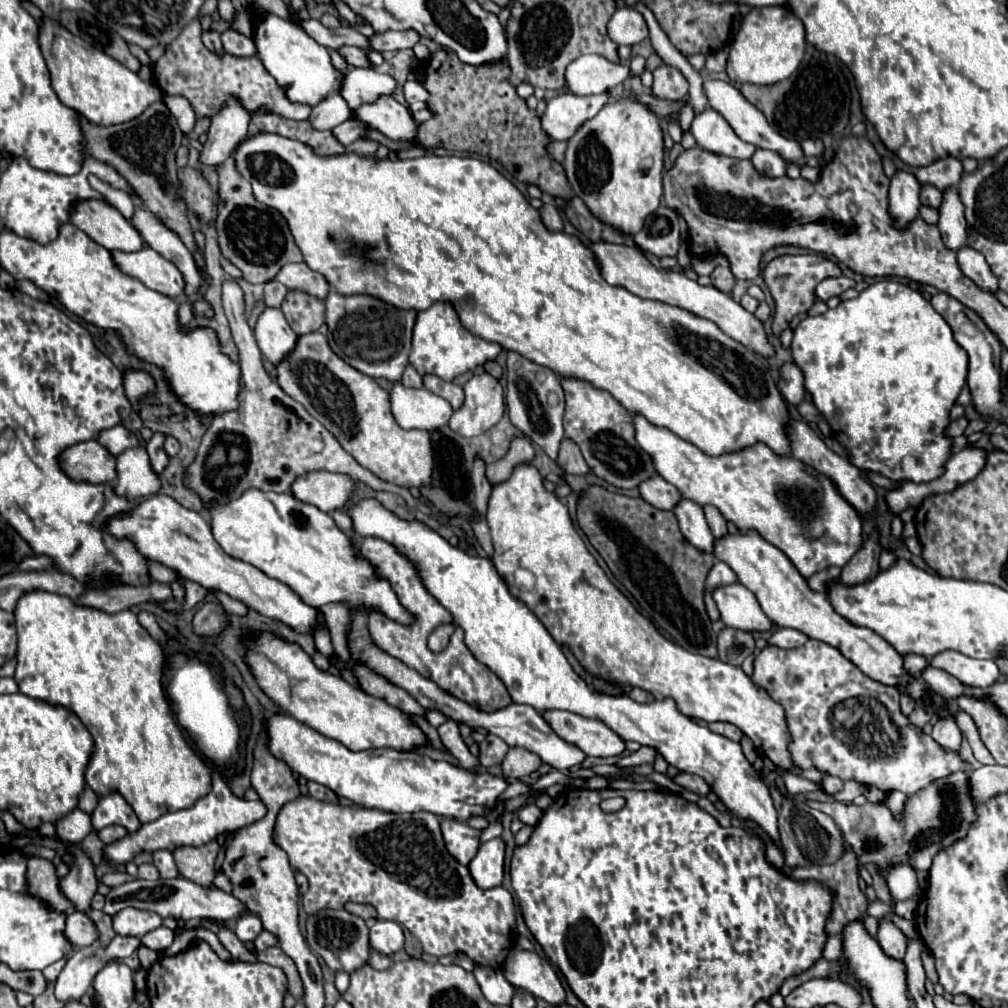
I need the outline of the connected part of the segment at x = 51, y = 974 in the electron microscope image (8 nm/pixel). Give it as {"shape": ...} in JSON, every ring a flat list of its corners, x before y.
{"shape":[[65,958,63,960,57,960,57,962,53,962,51,966,47,966,45,970,43,970,43,976,45,976,45,980,47,982,55,982,57,980,57,976,59,976,59,972,63,970,63,966,65,966]]}

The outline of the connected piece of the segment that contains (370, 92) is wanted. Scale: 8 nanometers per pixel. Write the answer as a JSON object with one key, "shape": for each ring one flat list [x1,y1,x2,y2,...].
{"shape":[[353,68,345,76,345,90,341,90,341,96,351,110,357,110,363,104,377,102,381,96,393,96,395,88,397,84,389,74,381,74,373,68]]}

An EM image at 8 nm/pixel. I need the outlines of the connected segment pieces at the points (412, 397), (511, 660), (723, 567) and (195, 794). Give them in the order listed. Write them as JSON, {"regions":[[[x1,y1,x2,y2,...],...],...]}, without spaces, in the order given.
{"regions":[[[393,382,389,390,391,412,397,424,405,430,437,430,451,418,451,406,445,398,429,392,427,388,407,388,401,382]],[[363,498,361,502,351,504,347,514,353,520,353,532,357,536,373,536,389,542,415,566,427,592,435,596,453,614,455,624,463,628,465,644,471,654,501,678,515,704,533,706,541,714,545,710,567,710,605,722,625,742,633,740,641,746,649,746,657,750,669,766,705,778,737,818,755,820,767,834,771,834,775,844,779,844,777,812,769,788,759,772,747,762,737,742,713,734,707,726,683,716,671,698,639,704,625,694,607,696,589,688,537,616,521,600,509,594,505,580,489,558,465,554,427,524,419,520,403,520,375,498]],[[715,562,707,580,705,580,705,606,707,606,707,612,709,612,709,618,715,622,719,620,719,610,717,610,717,604,713,602,713,590,721,588,721,586,729,586,729,584,735,584,737,582,737,574,733,574,731,566,725,564,725,562]],[[35,590,35,592,29,592,25,594,19,602,17,602,17,608,15,608,15,622,17,622,17,634,19,634,19,646,17,646,17,670,15,670,15,680,19,684,19,692,31,696,31,698,37,698,37,700,43,700,47,704,53,704,53,706,63,706,67,710,71,710,81,722,83,726,89,730,89,734,93,736,95,740,95,748,93,748,93,758,89,760,89,766,87,766,87,772,85,772,85,780,87,780,87,786,97,794,97,796,107,796,107,794,121,794,129,806,135,810,137,818,147,824,147,822,153,822,157,818,161,818,161,814,169,812,171,806,169,804,193,804,197,802,197,798,209,794,211,790,211,772,209,768,205,766,205,762,201,760,201,756,191,750,183,738,183,732,181,728,177,726,177,720,175,720,175,714,167,702,167,696,165,696,165,688,163,688,163,674,165,674,165,656,163,656,163,650,161,646,147,634,145,628,141,628,141,624,137,622,137,616,131,612,131,610,123,610,123,612,117,612,117,614,105,614,101,610,91,610,91,608,79,608,73,604,71,598,67,596,59,596,59,594,49,594,49,592,41,592,41,590]]]}

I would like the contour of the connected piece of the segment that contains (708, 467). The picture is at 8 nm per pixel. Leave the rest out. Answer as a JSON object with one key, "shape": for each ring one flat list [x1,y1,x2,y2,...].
{"shape":[[633,416,635,422,635,434,639,446,653,458,657,472,661,478,665,478,669,484,673,484,683,498,693,500,701,508,711,504,715,506,725,520,733,522,741,534,749,530,757,530,761,538,765,538,769,544,777,546,799,570,803,578,813,576,819,572,819,568,829,568,829,566,839,566,843,568,863,546,863,528,861,528,861,518,833,490,833,482,829,478,821,478,821,474,813,474,813,470,805,470,797,458,777,458,765,444,751,446,749,450,737,452,737,454,723,454,723,456,705,456,697,446,685,442,683,438,675,436,673,432,665,428,657,428,649,424,643,416]]}

